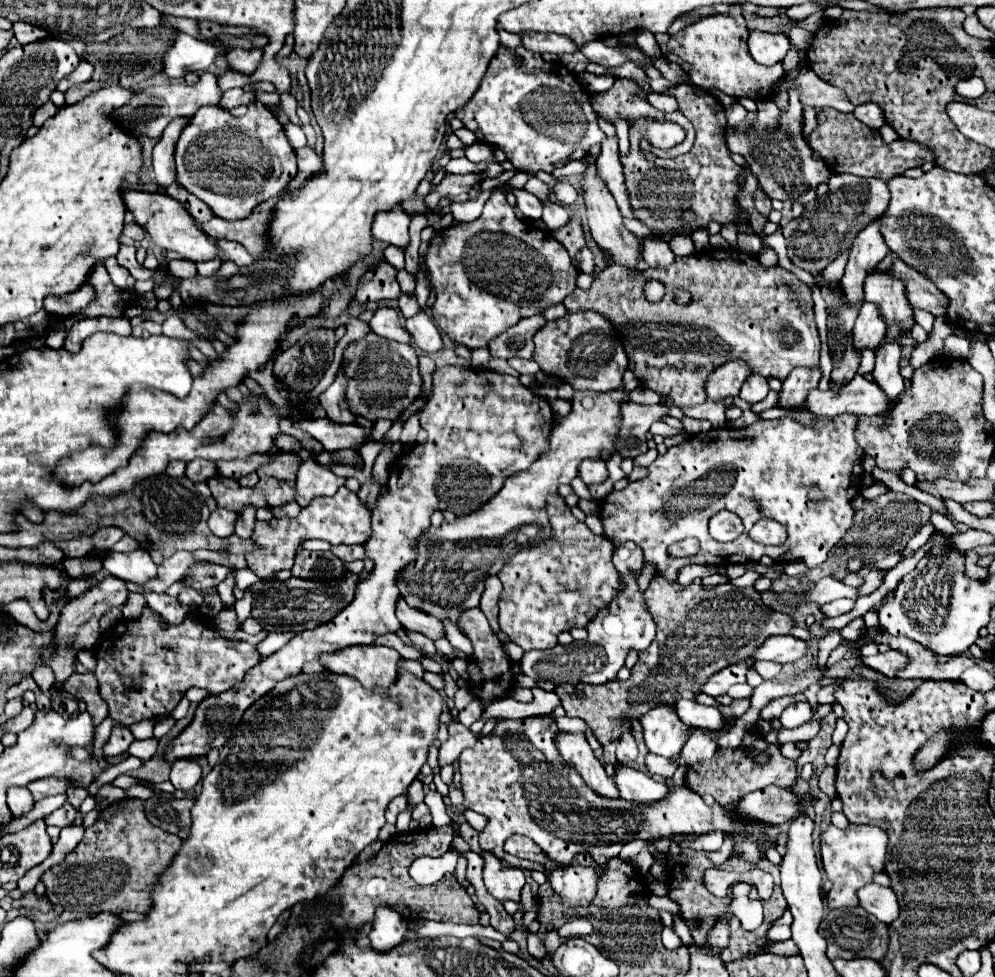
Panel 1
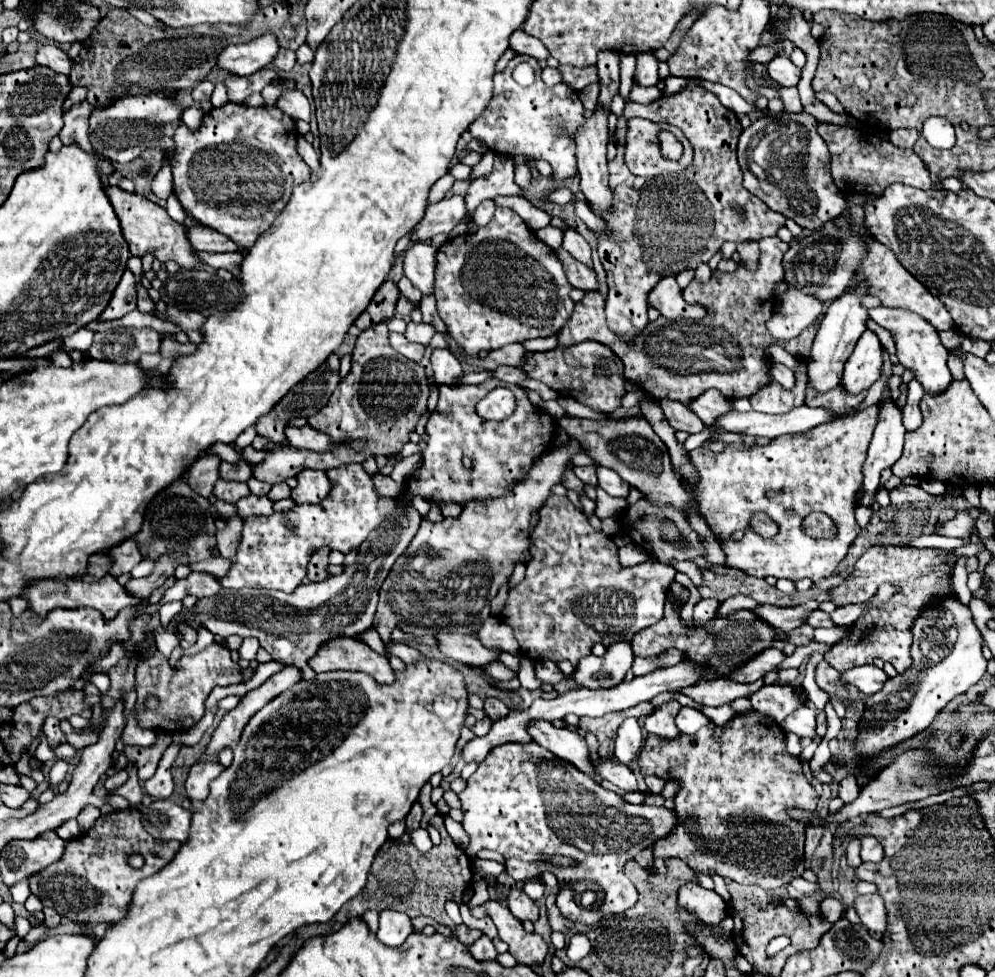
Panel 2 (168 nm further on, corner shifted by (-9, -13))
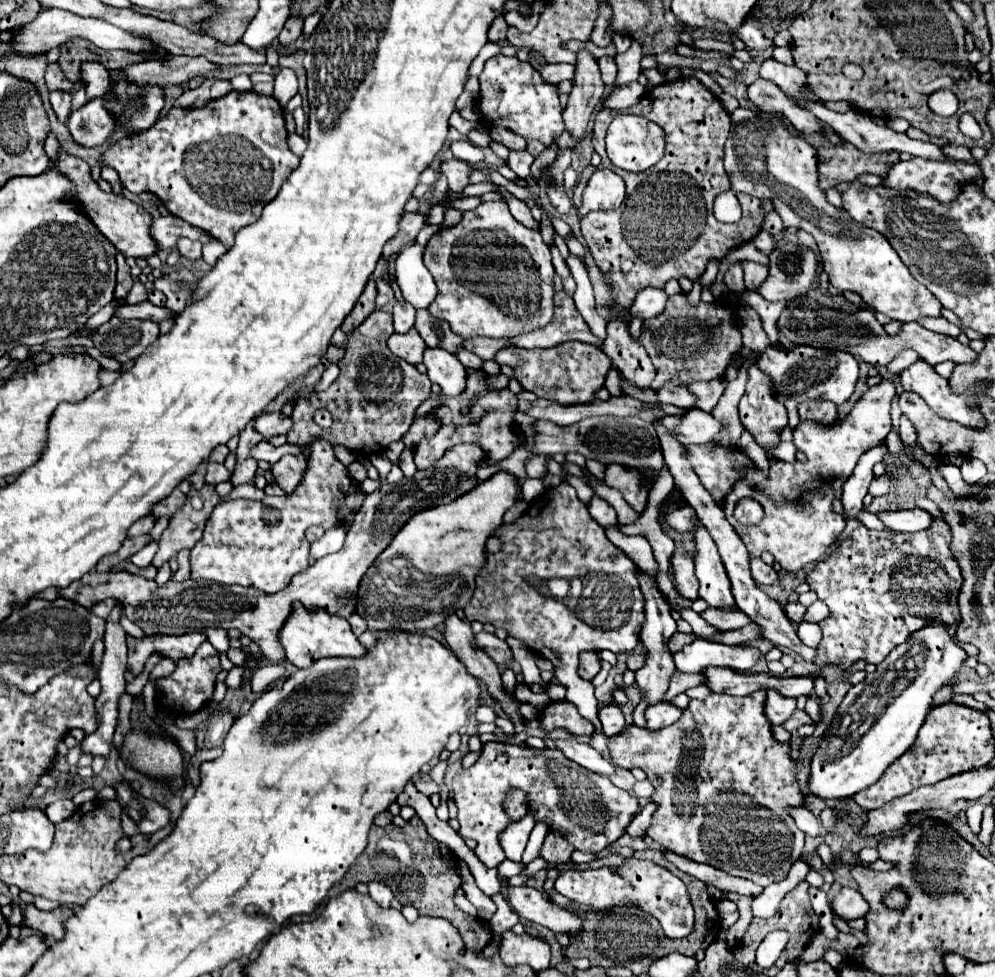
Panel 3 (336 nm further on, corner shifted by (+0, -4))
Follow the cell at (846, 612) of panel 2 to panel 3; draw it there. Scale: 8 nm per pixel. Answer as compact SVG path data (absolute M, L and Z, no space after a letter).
M816 600L814 604L810 604L810 606L808 606L804 620L808 620L808 622L822 622L822 620L824 620L824 618L828 618L828 616L830 616L828 606L826 606L822 600Z

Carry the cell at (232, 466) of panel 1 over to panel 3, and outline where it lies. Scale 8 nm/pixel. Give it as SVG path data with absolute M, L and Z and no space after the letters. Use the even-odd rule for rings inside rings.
M374 310L354 332L348 334L346 354L338 362L340 376L328 390L312 392L296 400L292 412L294 426L288 432L288 444L308 452L316 438L324 438L334 446L344 446L352 452L362 452L368 456L372 452L384 452L390 442L400 440L408 432L416 408L430 394L432 382L426 374L420 374L416 366L392 356L386 346L392 332L392 314ZM318 410L328 410L332 414L334 424L330 428L320 428L314 422L314 414Z

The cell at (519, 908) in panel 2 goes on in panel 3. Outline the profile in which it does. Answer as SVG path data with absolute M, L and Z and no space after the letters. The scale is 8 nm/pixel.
M528 886L508 888L506 900L520 918L546 926L552 932L576 934L582 928L582 920L578 916L552 904L548 898L544 900L544 896L534 888L528 888Z

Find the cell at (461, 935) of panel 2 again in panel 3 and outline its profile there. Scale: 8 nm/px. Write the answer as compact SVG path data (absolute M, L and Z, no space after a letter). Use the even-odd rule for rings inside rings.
M414 816L410 820L410 824L404 826L404 828L398 828L394 824L390 824L386 828L374 826L372 828L372 838L370 838L370 844L368 844L366 852L356 860L356 864L348 872L352 884L358 884L360 878L362 880L366 878L366 880L382 882L382 884L386 884L394 892L396 900L400 900L402 904L414 906L420 916L432 916L432 918L444 918L444 920L448 918L450 924L454 924L458 928L464 944L466 944L466 948L482 950L490 942L490 936L492 936L490 926L484 920L480 920L480 934L474 934L474 924L472 924L474 918L464 916L454 906L452 894L460 888L462 880L460 880L460 876L458 876L456 870L450 870L448 860L446 860L444 850L442 850L442 844L438 844L426 832L426 826L420 820L420 816ZM382 836L386 836L386 838L404 838L404 848L398 848L396 852L390 852L390 854L388 852L376 852L372 848L372 838L382 838Z

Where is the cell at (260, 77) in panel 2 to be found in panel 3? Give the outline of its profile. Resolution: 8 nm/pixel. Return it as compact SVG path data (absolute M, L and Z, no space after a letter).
M206 78L198 88L186 90L174 104L180 108L200 108L210 100L210 86L216 82L216 78Z

